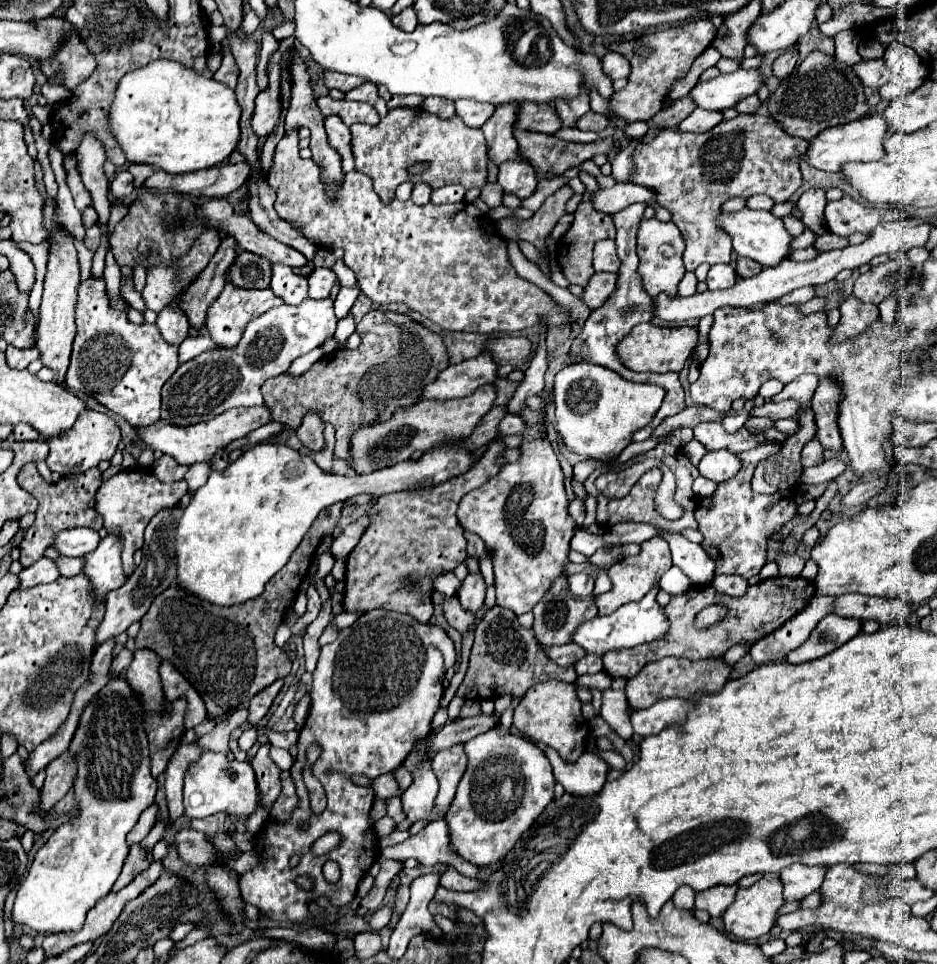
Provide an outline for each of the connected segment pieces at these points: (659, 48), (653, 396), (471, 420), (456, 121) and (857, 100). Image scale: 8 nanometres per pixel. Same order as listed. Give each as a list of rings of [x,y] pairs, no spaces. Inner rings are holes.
[[[697,18],[685,22],[683,26],[673,26],[657,34],[637,38],[633,42],[613,44],[611,46],[613,52],[623,54],[631,62],[633,72],[629,74],[629,84],[621,92],[615,92],[613,98],[609,100],[611,110],[629,122],[653,118],[661,110],[663,100],[671,92],[673,84],[683,76],[687,76],[695,58],[701,56],[707,50],[707,46],[713,42],[715,32],[717,30],[709,18]]]
[[[573,362],[555,374],[553,396],[555,396],[557,432],[567,444],[567,448],[583,456],[591,456],[597,460],[609,460],[609,458],[615,458],[631,442],[631,434],[635,430],[651,422],[653,414],[659,410],[663,402],[665,390],[653,384],[629,382],[605,366],[597,366],[591,362]]]
[[[493,384],[477,388],[471,396],[451,398],[451,400],[421,400],[409,410],[401,410],[385,424],[373,424],[359,428],[353,434],[353,470],[357,474],[373,472],[383,466],[393,466],[397,462],[409,460],[415,450],[423,452],[429,446],[441,442],[441,438],[467,438],[473,434],[475,426],[493,408],[497,398],[497,388]]]
[[[393,108],[375,124],[353,124],[351,146],[355,168],[373,180],[375,192],[383,202],[391,202],[395,190],[403,182],[425,182],[431,190],[461,184],[465,190],[487,184],[487,143],[481,129],[463,126],[461,118],[439,118],[421,108]],[[415,162],[429,162],[429,170],[417,176],[407,174],[407,166]]]
[[[813,52],[789,78],[779,82],[777,92],[769,96],[769,112],[791,136],[813,140],[825,128],[869,114],[869,106],[865,102],[859,78],[853,76],[847,64],[837,62],[833,56]]]

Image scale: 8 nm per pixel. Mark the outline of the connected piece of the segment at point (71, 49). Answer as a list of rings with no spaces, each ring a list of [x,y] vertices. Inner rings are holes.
[[[71,38],[69,42],[71,42],[71,46],[65,44],[57,52],[53,62],[41,64],[41,70],[45,76],[51,76],[57,68],[61,68],[65,72],[65,86],[69,90],[75,90],[85,78],[89,78],[95,72],[97,60],[95,60],[93,52],[85,46],[85,42],[81,42],[79,38]]]

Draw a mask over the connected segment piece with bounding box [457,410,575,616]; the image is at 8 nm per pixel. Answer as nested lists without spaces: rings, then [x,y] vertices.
[[[525,410],[521,416],[529,426],[521,444],[521,460],[507,464],[501,474],[465,494],[457,508],[461,526],[475,532],[493,558],[497,604],[513,610],[517,616],[531,612],[551,584],[559,576],[567,576],[569,540],[575,526],[567,510],[565,474],[551,444],[541,438],[539,424],[545,420],[533,410]]]

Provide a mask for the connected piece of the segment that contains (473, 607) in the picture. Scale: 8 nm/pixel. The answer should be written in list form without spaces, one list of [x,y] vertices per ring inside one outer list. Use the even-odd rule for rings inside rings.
[[[469,574],[463,582],[461,582],[461,590],[457,594],[461,606],[471,612],[471,614],[477,614],[483,604],[485,604],[485,582],[483,582],[483,576],[481,574]]]

